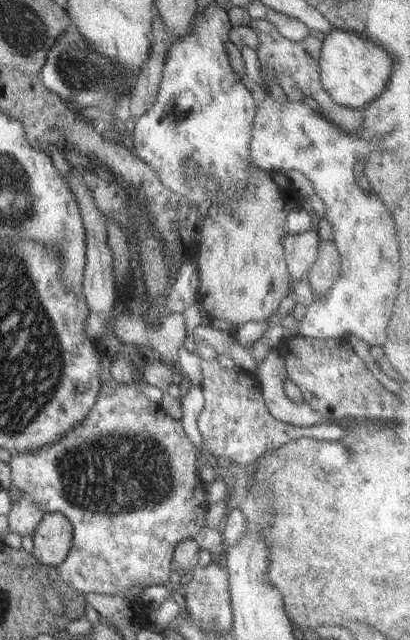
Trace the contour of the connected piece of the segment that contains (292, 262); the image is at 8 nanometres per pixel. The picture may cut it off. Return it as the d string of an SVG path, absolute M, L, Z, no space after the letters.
M309 230L298 234L288 234L283 238L286 264L291 282L306 280L309 267L318 258L318 233Z

